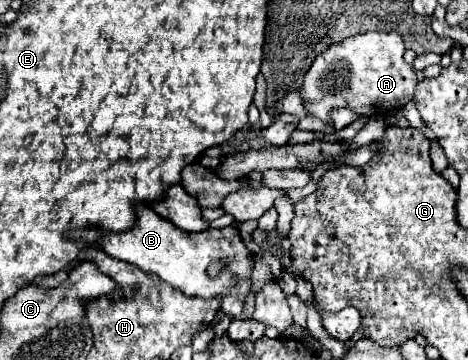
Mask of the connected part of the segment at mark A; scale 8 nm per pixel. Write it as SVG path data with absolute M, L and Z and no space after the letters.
M368 31L332 45L314 61L314 67L306 73L300 89L308 115L328 123L334 107L348 107L366 117L404 107L412 101L414 85L418 83L414 67L404 61L404 51L402 37L398 37L398 33L384 31Z

